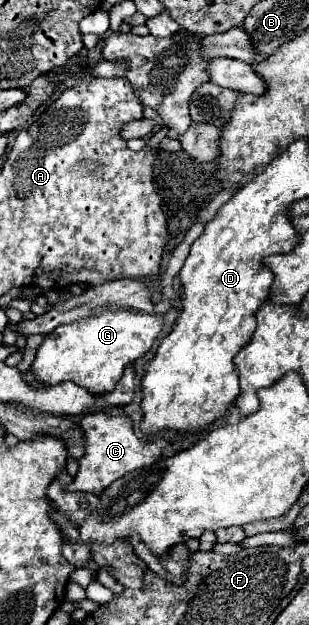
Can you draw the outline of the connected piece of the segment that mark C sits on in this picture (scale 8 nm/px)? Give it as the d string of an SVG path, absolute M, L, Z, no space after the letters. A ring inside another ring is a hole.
M88 413L82 417L80 427L86 435L86 453L78 461L80 469L74 481L68 485L68 491L88 491L88 493L102 493L112 481L120 479L122 475L146 467L160 459L162 451L168 447L166 439L144 441L138 439L132 429L132 419L128 415L106 415L106 413Z

